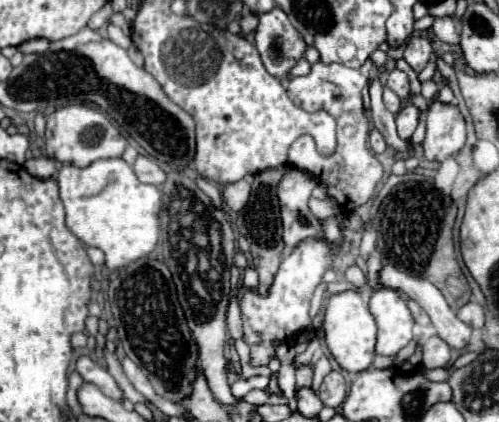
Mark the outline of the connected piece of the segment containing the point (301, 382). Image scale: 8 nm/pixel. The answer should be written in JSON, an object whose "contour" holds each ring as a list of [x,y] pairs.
{"contour":[[[311,364],[299,366],[299,368],[297,368],[297,388],[301,388],[301,386],[311,386],[311,376],[313,376]]]}

